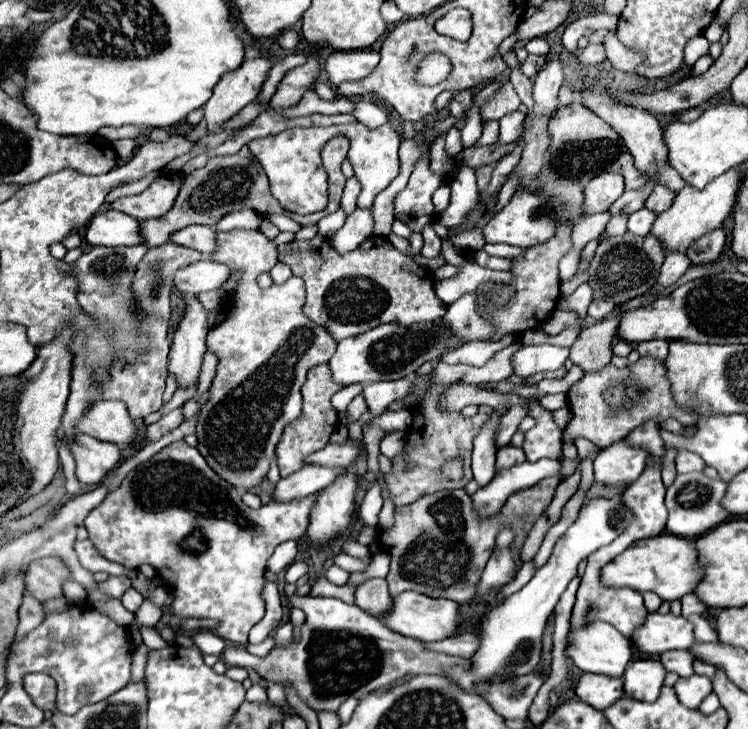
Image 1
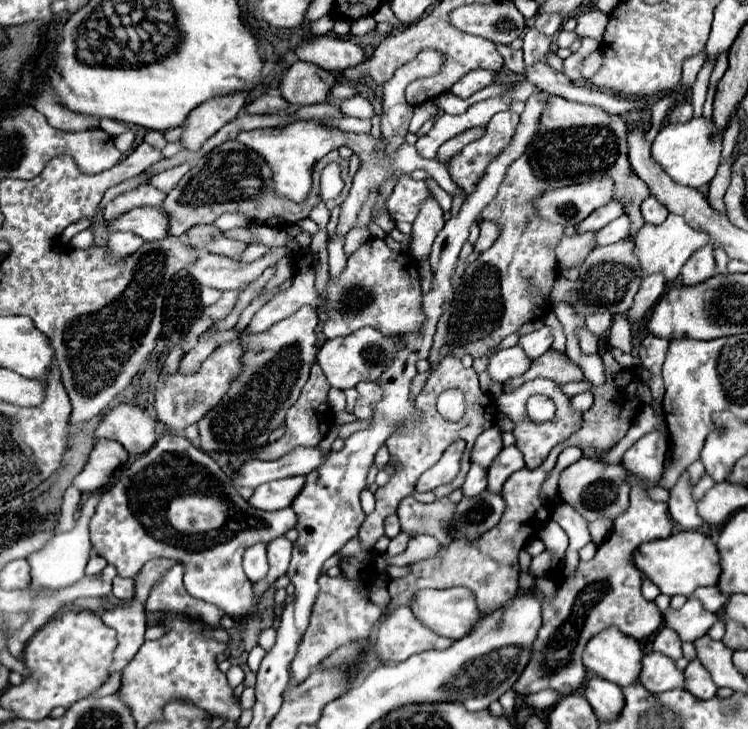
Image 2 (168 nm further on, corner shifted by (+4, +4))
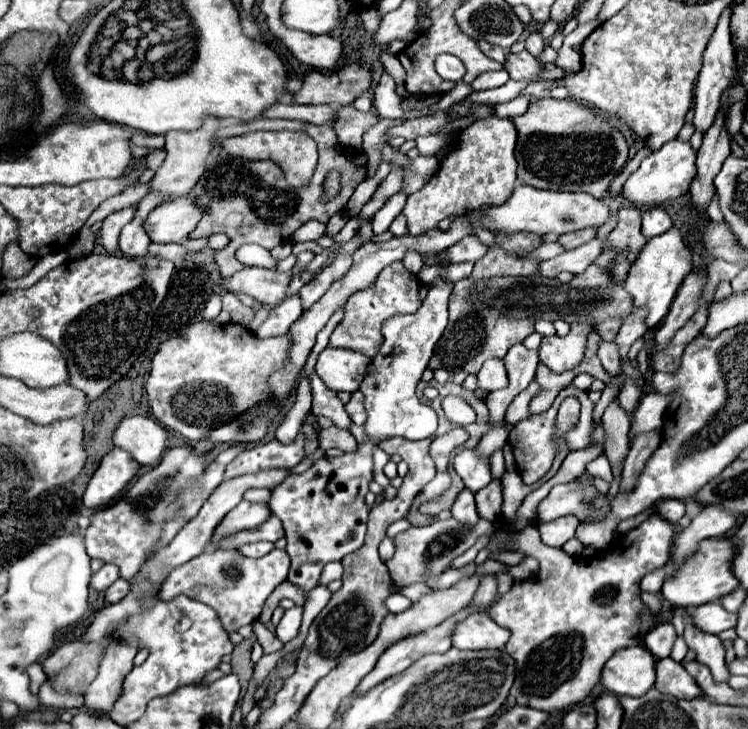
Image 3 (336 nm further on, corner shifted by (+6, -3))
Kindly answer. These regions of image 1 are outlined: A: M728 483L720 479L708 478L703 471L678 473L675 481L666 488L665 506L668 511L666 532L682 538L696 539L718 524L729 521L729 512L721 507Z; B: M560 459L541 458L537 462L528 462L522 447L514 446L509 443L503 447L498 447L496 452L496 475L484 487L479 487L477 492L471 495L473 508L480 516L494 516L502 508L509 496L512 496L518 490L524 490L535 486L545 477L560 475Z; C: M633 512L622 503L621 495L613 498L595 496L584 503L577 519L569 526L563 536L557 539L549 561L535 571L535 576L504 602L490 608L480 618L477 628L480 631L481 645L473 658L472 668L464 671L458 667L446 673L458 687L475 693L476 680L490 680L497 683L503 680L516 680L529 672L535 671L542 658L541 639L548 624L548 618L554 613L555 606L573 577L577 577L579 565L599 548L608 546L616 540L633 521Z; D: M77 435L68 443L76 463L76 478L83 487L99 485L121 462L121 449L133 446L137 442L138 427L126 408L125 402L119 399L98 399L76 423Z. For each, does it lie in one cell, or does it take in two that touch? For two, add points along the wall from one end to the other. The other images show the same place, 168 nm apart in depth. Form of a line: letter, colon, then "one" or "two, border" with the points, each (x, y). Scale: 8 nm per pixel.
A: one
B: two, border (525, 459), (508, 467), (496, 469)
C: one
D: two, border (78, 433), (85, 433), (96, 439), (116, 443), (121, 448)

